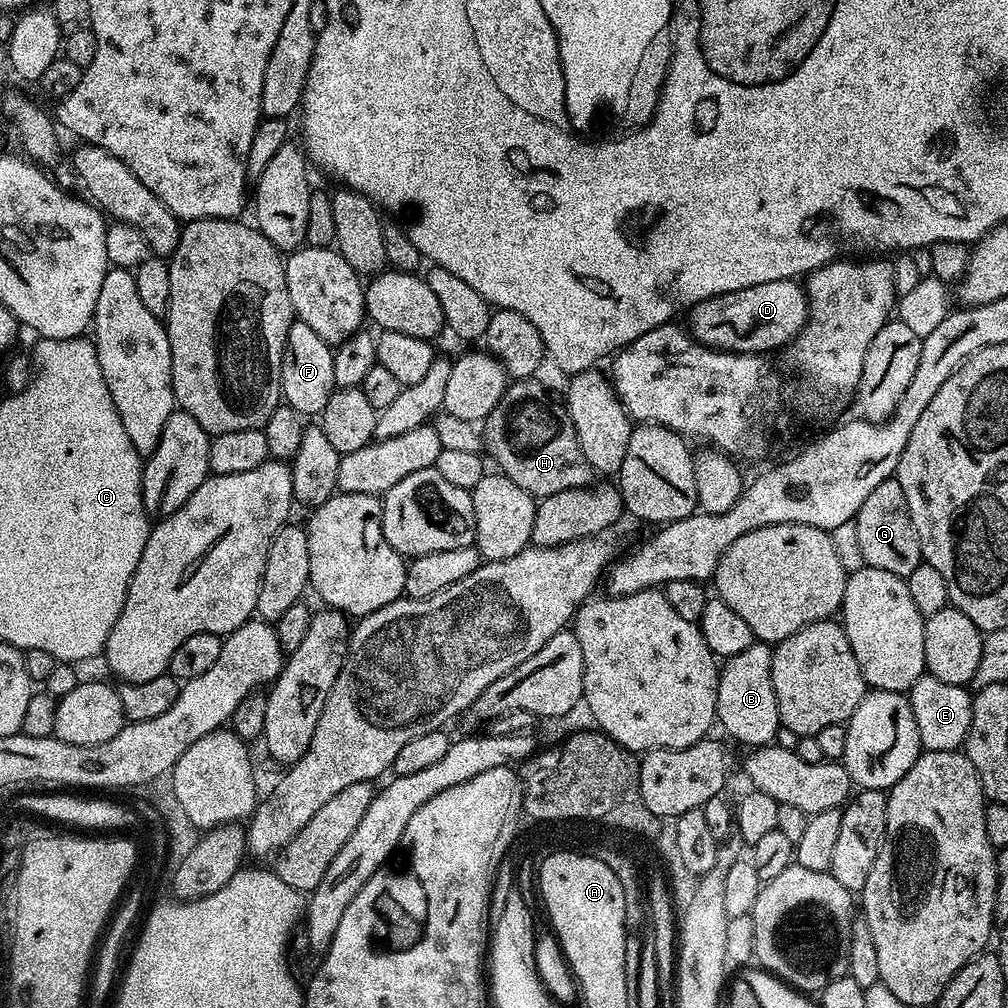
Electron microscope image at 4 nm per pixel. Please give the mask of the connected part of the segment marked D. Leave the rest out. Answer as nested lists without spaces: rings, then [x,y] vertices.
[[[795,279],[762,282],[758,286],[750,286],[742,290],[734,290],[726,294],[718,294],[714,298],[706,298],[693,308],[687,309],[687,331],[700,344],[708,348],[718,348],[721,352],[750,352],[753,354],[769,354],[775,348],[783,349],[792,343],[792,339],[804,328],[808,320],[808,293],[803,283]]]

